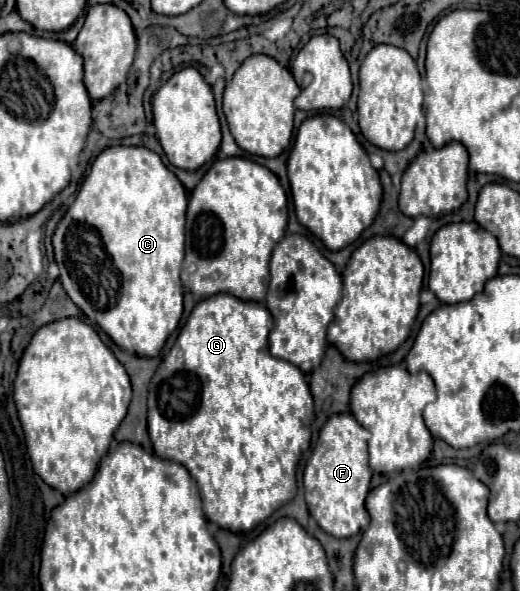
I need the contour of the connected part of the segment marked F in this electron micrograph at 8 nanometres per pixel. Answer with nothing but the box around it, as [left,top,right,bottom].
[305,413,371,537]

